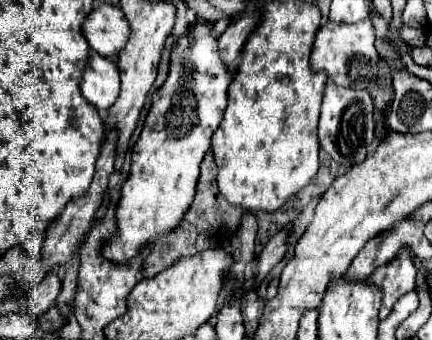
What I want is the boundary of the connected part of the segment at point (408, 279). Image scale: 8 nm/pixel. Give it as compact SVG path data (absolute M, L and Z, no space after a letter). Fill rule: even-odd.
M402 247L400 255L390 263L378 267L374 275L370 275L368 283L374 283L382 291L382 307L380 321L386 319L394 307L394 303L408 291L416 287L416 267L410 259L410 249Z

